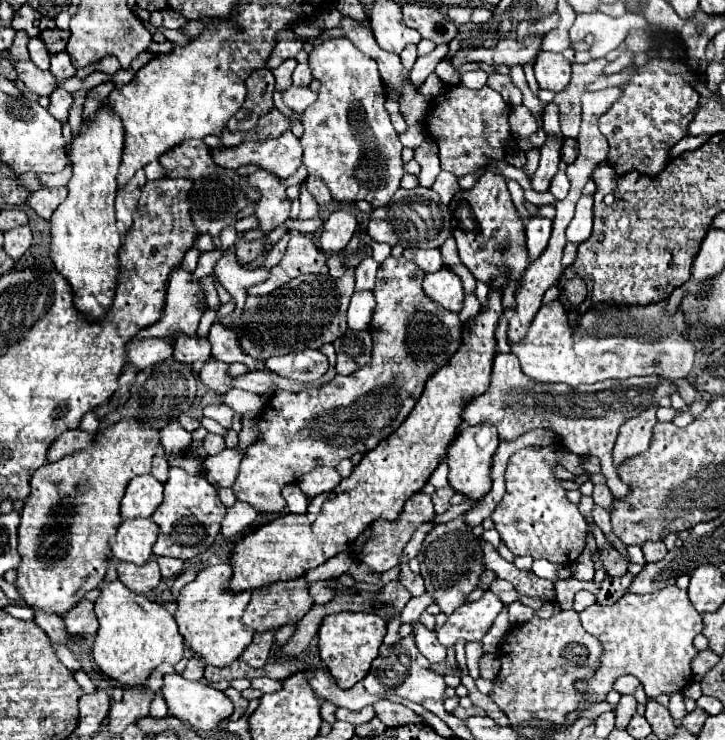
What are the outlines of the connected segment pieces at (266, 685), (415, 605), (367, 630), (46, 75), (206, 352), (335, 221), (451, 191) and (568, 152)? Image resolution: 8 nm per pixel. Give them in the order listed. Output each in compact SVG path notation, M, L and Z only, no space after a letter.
M255 678L251 686L261 690L261 692L277 692L277 690L281 690L281 682L279 680L271 680L271 678Z
M425 592L425 594L417 596L417 598L411 598L409 604L405 606L405 610L401 612L401 622L415 624L415 622L419 620L421 612L423 612L429 604L433 604L433 602L435 602L435 600L433 600L433 596L429 596L429 592Z
M345 612L345 614L331 614L323 620L317 638L319 638L319 656L329 668L333 680L339 688L351 688L357 682L361 682L371 662L379 654L379 646L385 636L385 620L381 620L377 614L367 612Z
M25 60L25 62L15 62L15 70L17 70L17 76L19 80L25 82L25 86L39 94L39 96L49 96L57 84L55 84L55 78L51 76L51 72L43 72L39 70L31 60Z
M179 334L175 340L175 360L181 360L183 364L193 364L195 360L207 360L211 356L211 344L207 338L201 336L187 336Z
M335 210L327 216L321 232L321 250L327 254L341 252L353 238L357 220L347 210Z
M441 172L441 174L437 176L435 184L433 184L433 190L441 196L441 202L443 202L443 204L449 204L451 198L455 196L455 192L461 190L461 186L459 186L459 182L457 182L457 178L455 178L453 174Z
M565 138L563 148L561 148L561 160L563 160L565 164L573 164L575 158L577 158L577 140Z

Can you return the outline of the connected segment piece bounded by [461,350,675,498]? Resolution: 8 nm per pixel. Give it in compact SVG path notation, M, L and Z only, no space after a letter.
M497 350L487 392L473 400L463 400L465 406L461 418L469 426L493 424L501 440L515 440L535 428L551 430L557 444L569 452L577 456L597 456L601 460L601 472L605 474L605 482L611 488L613 496L623 498L629 488L619 480L611 458L617 430L625 420L641 414L647 406L657 404L663 396L671 396L673 392L675 386L661 382L657 376L605 380L591 386L577 386L573 390L565 384L535 384L535 380L529 380L529 376L521 372L517 356L501 354Z

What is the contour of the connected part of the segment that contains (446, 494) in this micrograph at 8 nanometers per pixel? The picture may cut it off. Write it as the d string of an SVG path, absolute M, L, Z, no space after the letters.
M437 488L433 494L431 494L431 500L433 500L433 506L435 506L435 514L443 514L447 508L449 508L449 500L455 492L451 488Z

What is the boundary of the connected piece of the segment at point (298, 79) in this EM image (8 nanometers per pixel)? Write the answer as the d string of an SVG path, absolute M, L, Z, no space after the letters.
M297 64L293 72L293 86L309 86L313 80L311 68L307 64Z

